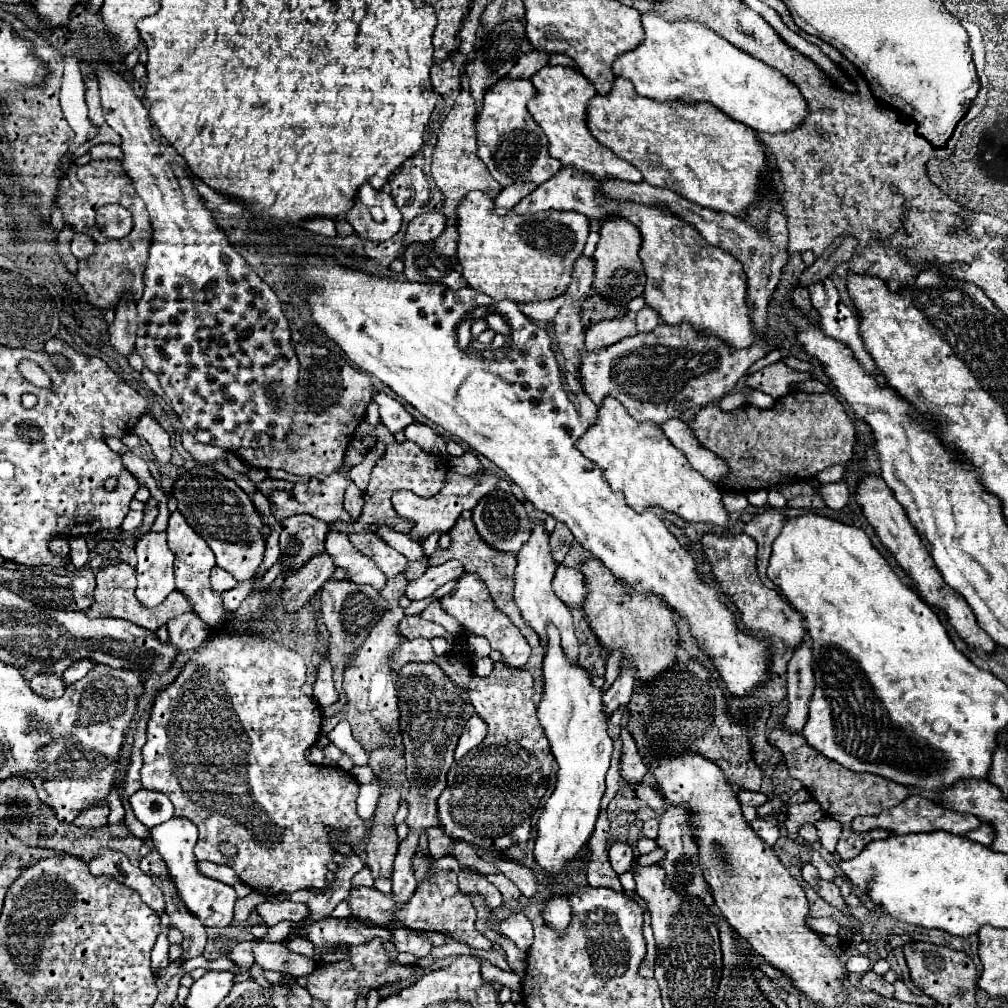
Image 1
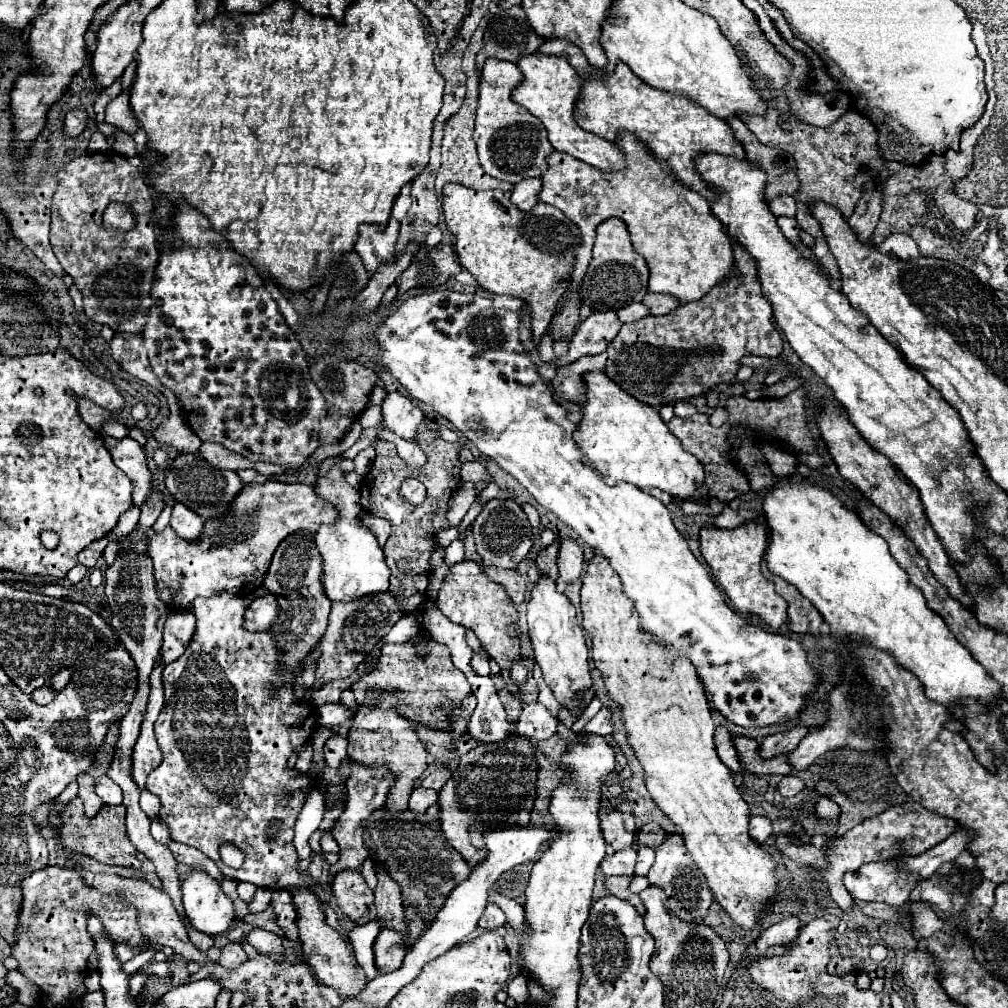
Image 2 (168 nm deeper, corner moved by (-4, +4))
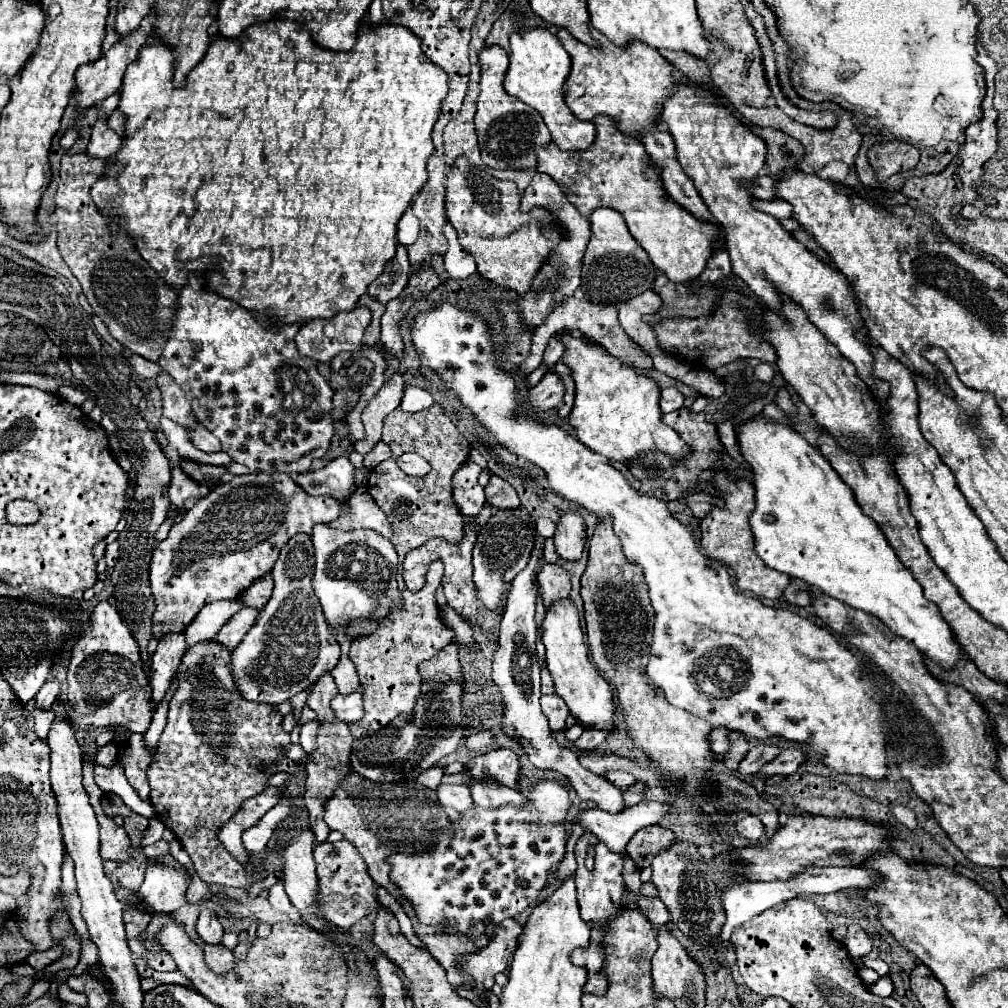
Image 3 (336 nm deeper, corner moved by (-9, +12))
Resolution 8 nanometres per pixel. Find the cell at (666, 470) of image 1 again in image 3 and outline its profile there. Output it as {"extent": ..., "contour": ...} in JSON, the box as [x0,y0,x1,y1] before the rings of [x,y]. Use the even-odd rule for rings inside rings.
{"extent":[562,334,690,464],"contour":[[[566,334],[562,342],[566,346],[562,360],[570,366],[576,382],[570,424],[582,444],[608,460],[622,464],[630,464],[650,452],[662,452],[678,462],[690,454],[690,446],[678,436],[678,432],[660,420],[660,388],[652,378],[636,374],[634,368],[608,354],[602,346],[588,346],[570,334]]]}

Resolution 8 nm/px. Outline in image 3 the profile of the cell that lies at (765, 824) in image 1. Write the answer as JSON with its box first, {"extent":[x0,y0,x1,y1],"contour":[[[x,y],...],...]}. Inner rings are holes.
{"extent":[736,814,766,840],"contour":[[[746,814],[736,822],[736,830],[740,836],[750,838],[750,840],[764,840],[766,838],[766,830],[764,824],[760,822],[758,816],[754,814]]]}

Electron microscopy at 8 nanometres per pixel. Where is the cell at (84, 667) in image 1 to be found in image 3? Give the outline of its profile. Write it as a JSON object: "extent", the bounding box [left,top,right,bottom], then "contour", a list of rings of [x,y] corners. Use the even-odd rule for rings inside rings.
{"extent":[36,676,60,708],"contour":[[[56,676],[48,678],[46,684],[40,688],[40,692],[36,694],[36,706],[40,706],[40,708],[50,708],[52,702],[56,700],[58,692],[60,692],[60,680],[58,680]]]}

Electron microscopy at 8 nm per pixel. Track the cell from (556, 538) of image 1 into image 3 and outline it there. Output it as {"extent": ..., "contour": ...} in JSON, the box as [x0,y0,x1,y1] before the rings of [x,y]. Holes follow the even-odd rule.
{"extent":[538,562,570,608],"contour":[[[544,562],[538,572],[538,582],[542,586],[542,598],[546,608],[552,600],[560,600],[570,592],[570,576],[562,566],[556,566],[556,564]]]}

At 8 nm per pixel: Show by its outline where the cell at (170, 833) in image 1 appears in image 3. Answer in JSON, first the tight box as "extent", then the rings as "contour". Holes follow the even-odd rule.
{"extent":[196,912,224,944],"contour":[[[200,912],[198,922],[196,922],[196,930],[198,930],[200,938],[210,944],[220,944],[220,938],[224,934],[224,928],[220,924],[220,916],[214,912]]]}

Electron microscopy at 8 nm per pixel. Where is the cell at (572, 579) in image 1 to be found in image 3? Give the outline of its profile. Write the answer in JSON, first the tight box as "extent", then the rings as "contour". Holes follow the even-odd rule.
{"extent":[554,512,586,560],"contour":[[[578,512],[560,518],[554,534],[556,552],[564,560],[580,560],[586,544],[586,524]]]}

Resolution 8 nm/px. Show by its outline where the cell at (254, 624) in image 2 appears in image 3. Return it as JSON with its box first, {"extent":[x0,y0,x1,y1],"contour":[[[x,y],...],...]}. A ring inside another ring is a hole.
{"extent":[216,608,258,648],"contour":[[[244,608],[238,614],[234,614],[222,630],[216,634],[216,640],[226,644],[226,648],[236,648],[242,642],[242,636],[254,626],[254,620],[258,618],[258,608]]]}

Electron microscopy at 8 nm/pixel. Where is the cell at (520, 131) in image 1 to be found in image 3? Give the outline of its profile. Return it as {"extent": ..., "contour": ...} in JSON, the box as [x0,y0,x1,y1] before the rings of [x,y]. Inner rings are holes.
{"extent":[474,46,550,170],"contour":[[[490,46],[480,52],[480,98],[478,98],[478,112],[474,116],[478,144],[482,152],[482,162],[496,170],[528,170],[536,168],[538,156],[536,148],[550,144],[550,132],[540,116],[538,110],[530,108],[516,96],[510,96],[504,90],[504,76],[508,72],[508,54],[500,46]]]}

